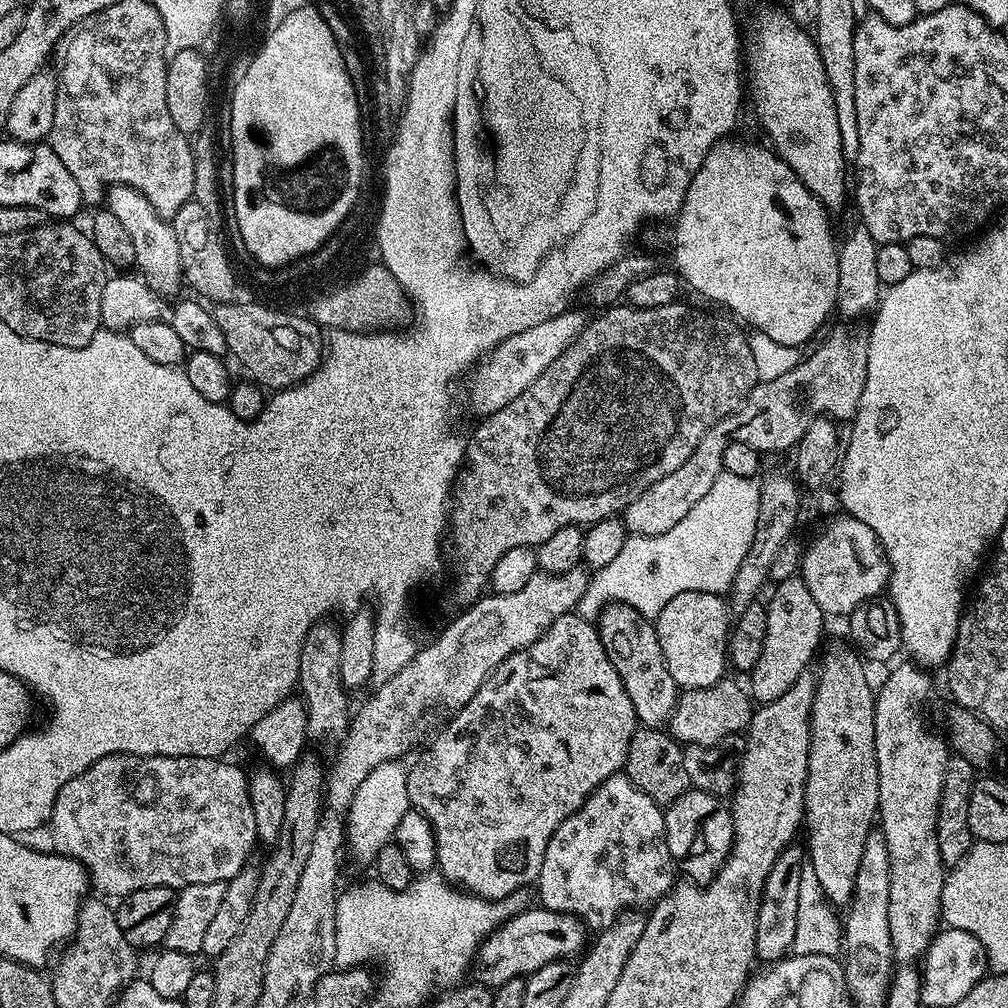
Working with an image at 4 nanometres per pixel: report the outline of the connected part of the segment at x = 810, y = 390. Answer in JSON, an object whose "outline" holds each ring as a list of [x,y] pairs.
{"outline":[[[836,332],[829,340],[824,340],[817,346],[816,353],[809,360],[808,357],[801,359],[800,364],[794,366],[794,370],[786,370],[786,374],[782,374],[778,378],[757,383],[747,400],[743,401],[731,416],[724,417],[714,426],[710,426],[710,430],[706,430],[706,434],[702,438],[702,442],[698,442],[694,454],[690,454],[690,458],[686,458],[686,462],[682,462],[682,466],[678,466],[678,470],[658,478],[656,482],[649,484],[646,490],[639,492],[624,505],[622,519],[629,533],[638,536],[653,536],[654,534],[662,534],[676,526],[704,497],[706,490],[710,490],[710,486],[714,486],[714,482],[719,478],[722,471],[726,446],[731,444],[734,438],[741,440],[743,444],[749,444],[758,453],[767,454],[767,452],[782,448],[795,449],[797,442],[800,441],[804,433],[806,423],[804,411],[807,408],[812,414],[827,414],[840,422],[843,420],[845,422],[851,421],[856,415],[856,407],[860,405],[862,390],[866,386],[867,369],[867,335],[861,334],[859,336],[856,332]]]}

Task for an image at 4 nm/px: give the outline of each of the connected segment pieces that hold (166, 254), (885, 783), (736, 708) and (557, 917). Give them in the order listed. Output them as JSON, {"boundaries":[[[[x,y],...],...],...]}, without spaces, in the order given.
{"boundaries":[[[[113,184],[106,192],[107,211],[114,213],[122,226],[130,233],[130,239],[136,255],[135,267],[139,275],[161,298],[175,297],[182,288],[182,273],[180,270],[180,255],[178,254],[178,238],[174,238],[171,223],[150,206],[150,202],[138,190],[125,184]]],[[[897,663],[897,668],[878,688],[874,714],[880,799],[878,828],[886,838],[886,850],[890,850],[890,938],[893,957],[904,964],[923,957],[938,931],[936,923],[940,924],[942,920],[940,899],[946,865],[938,850],[936,827],[942,782],[950,755],[949,741],[928,728],[927,722],[920,717],[924,703],[932,696],[932,680],[923,667],[907,663]]],[[[725,678],[705,688],[690,688],[679,693],[676,711],[670,721],[670,731],[681,745],[701,744],[708,748],[711,744],[720,744],[727,736],[735,732],[743,733],[752,721],[754,701],[736,680]]],[[[543,906],[535,907],[513,913],[480,944],[474,968],[477,983],[495,988],[510,978],[525,977],[552,961],[569,959],[585,947],[588,928],[579,916]]]]}

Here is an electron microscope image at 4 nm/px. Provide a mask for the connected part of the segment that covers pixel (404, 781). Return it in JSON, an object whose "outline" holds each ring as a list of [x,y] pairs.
{"outline":[[[385,762],[373,768],[362,782],[358,793],[358,808],[346,816],[346,848],[362,863],[371,865],[379,852],[390,844],[398,830],[398,822],[410,811],[408,798],[408,774],[400,762]]]}

